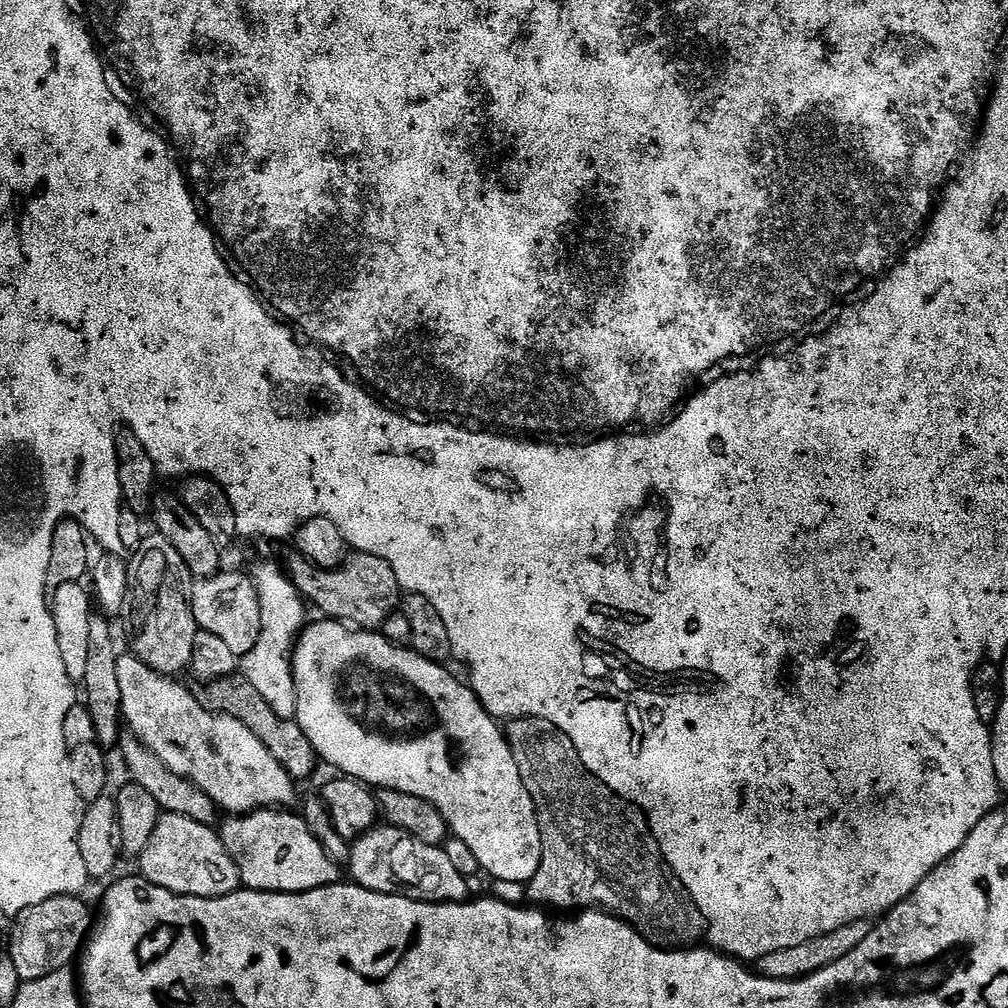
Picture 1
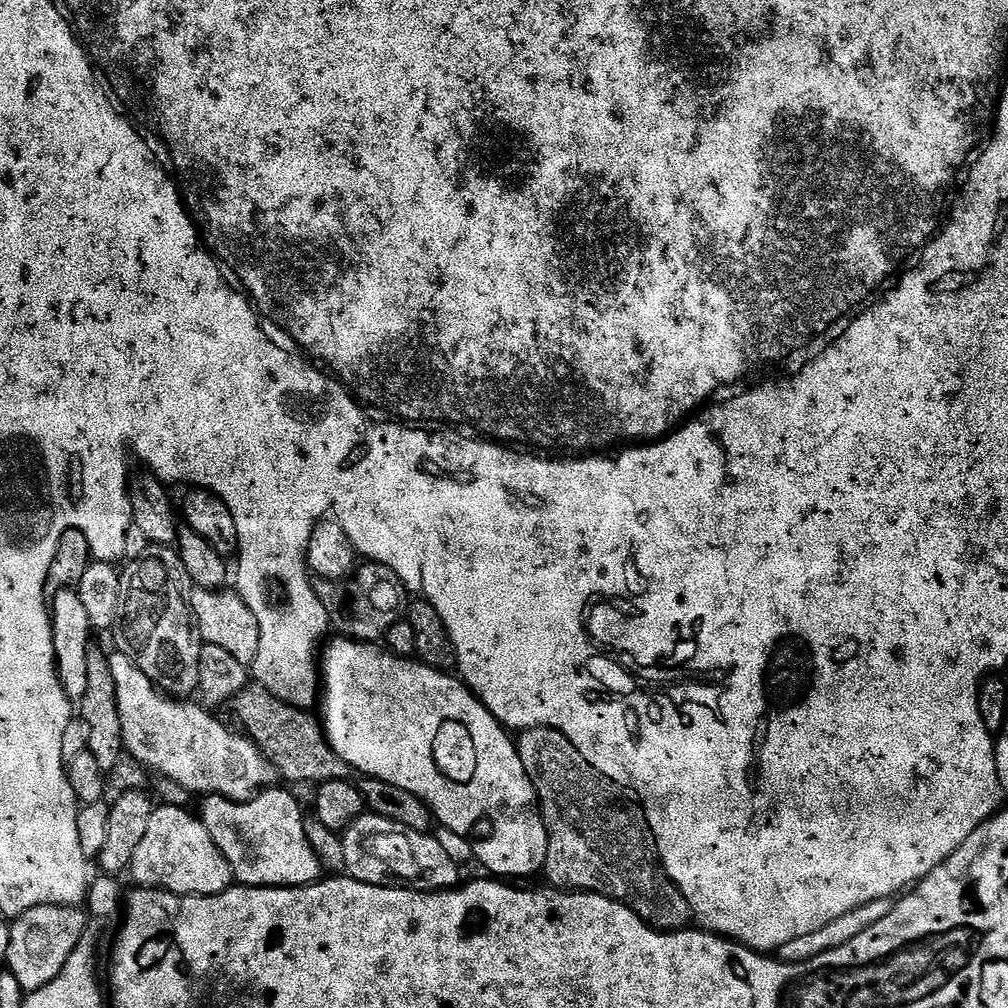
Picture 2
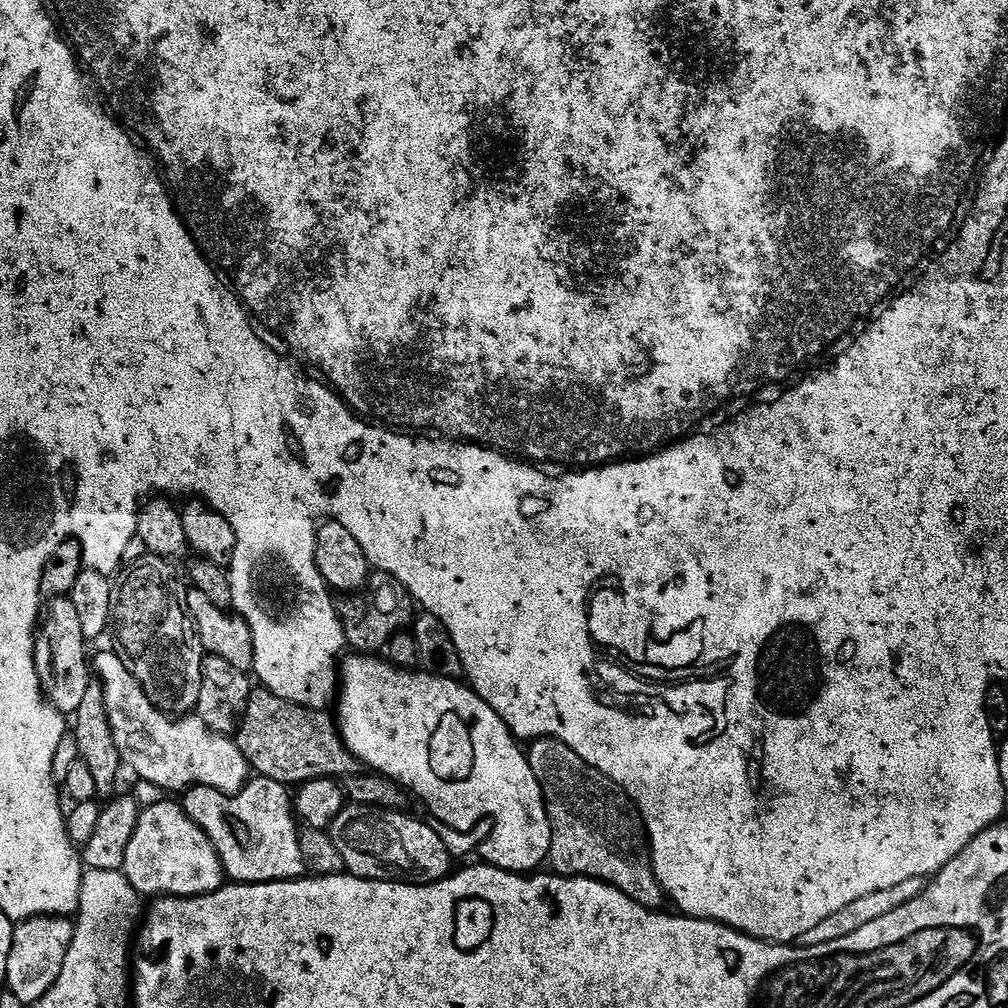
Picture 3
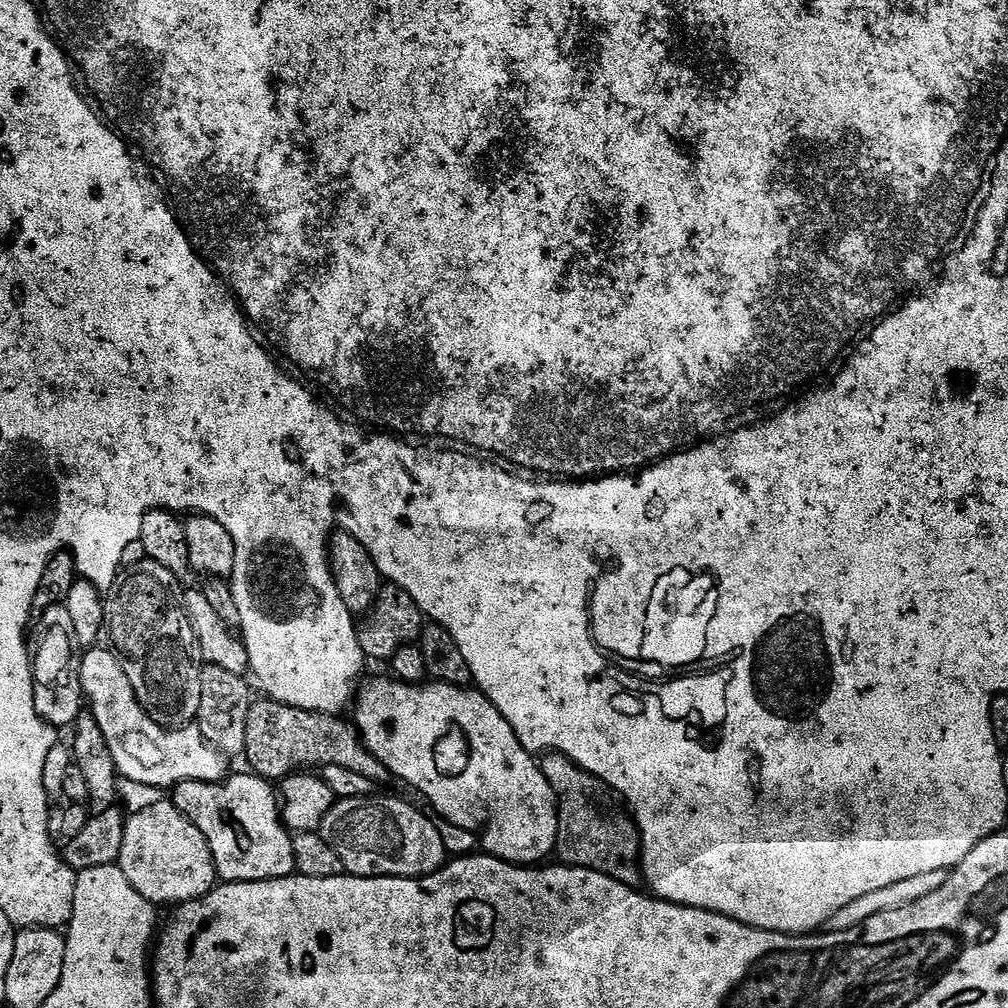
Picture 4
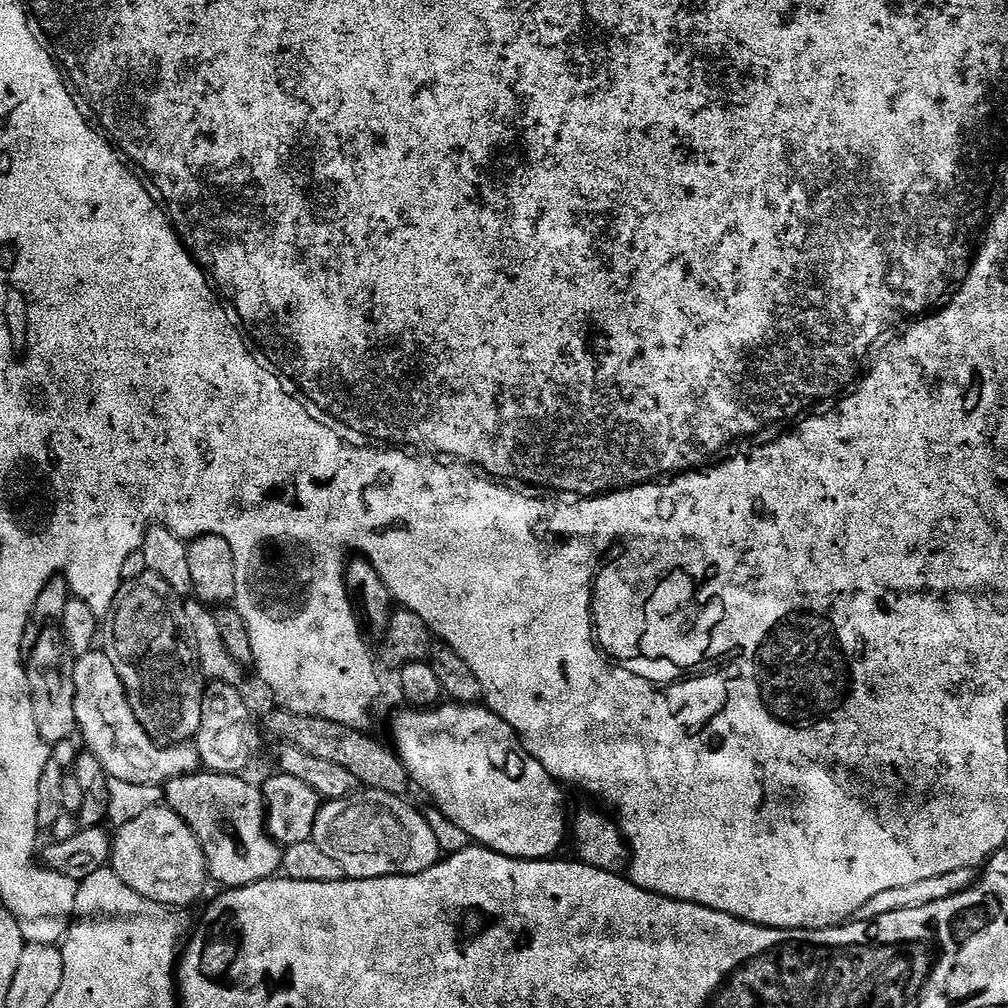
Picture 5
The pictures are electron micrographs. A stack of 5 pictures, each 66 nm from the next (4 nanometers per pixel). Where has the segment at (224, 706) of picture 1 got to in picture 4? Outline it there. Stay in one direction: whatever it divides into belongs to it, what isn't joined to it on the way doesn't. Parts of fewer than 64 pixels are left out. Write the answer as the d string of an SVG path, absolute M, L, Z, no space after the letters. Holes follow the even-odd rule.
M271 698L257 699L246 718L246 746L243 755L248 756L248 764L253 773L263 780L279 782L301 770L323 770L326 766L343 766L346 770L355 770L362 778L370 778L374 786L380 786L390 780L390 773L374 754L365 746L364 740L355 723L348 724L340 714L330 712L311 712L301 708L292 708Z

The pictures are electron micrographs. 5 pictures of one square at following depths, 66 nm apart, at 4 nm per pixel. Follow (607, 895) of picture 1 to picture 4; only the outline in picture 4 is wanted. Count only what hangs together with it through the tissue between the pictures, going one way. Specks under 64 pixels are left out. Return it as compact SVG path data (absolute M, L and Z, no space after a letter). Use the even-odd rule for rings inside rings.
M560 752L547 753L539 765L556 795L560 821L555 855L560 856L559 863L569 868L589 868L623 884L639 885L642 880L640 830L618 803L612 789Z

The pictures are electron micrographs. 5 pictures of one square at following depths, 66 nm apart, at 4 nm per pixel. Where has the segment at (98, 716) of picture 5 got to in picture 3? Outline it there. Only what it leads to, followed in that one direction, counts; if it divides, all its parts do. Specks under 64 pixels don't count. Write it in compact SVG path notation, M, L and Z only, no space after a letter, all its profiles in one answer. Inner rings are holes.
M119 651L95 653L94 672L104 687L106 710L109 714L110 726L113 728L114 740L118 750L123 753L123 763L137 772L139 779L153 783L165 790L180 788L187 790L198 784L205 784L219 792L240 792L250 779L250 765L245 758L239 743L231 735L216 732L195 714L184 714L173 718L169 713L160 711L152 704L143 686L130 674L124 657Z

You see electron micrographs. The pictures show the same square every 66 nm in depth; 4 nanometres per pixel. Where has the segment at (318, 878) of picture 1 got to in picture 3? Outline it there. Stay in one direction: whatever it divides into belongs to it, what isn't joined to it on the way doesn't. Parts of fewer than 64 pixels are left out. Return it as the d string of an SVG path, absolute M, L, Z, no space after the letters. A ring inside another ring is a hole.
M257 775L249 779L240 792L231 794L219 792L205 784L195 785L183 793L182 807L220 855L225 877L237 884L269 884L279 880L299 880L305 875L306 863L300 845L301 829L296 828L298 817L294 811L294 796L289 785L274 782L270 778Z

